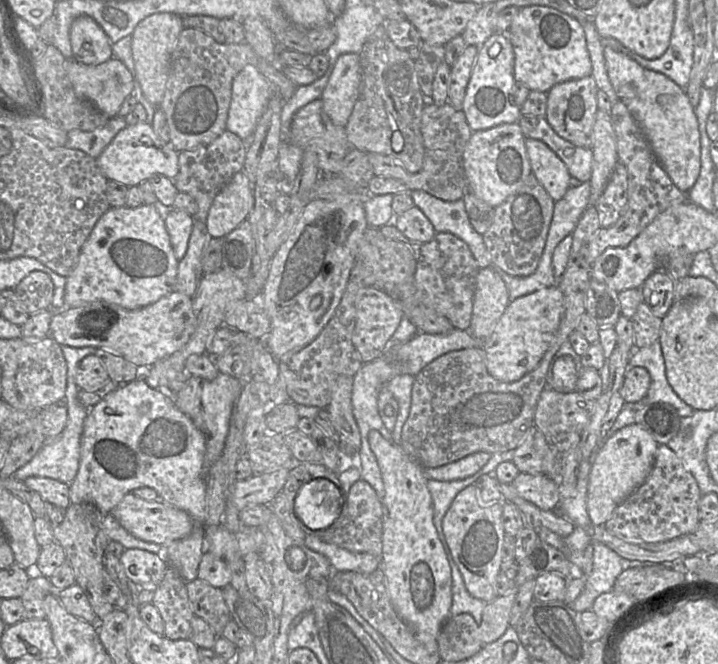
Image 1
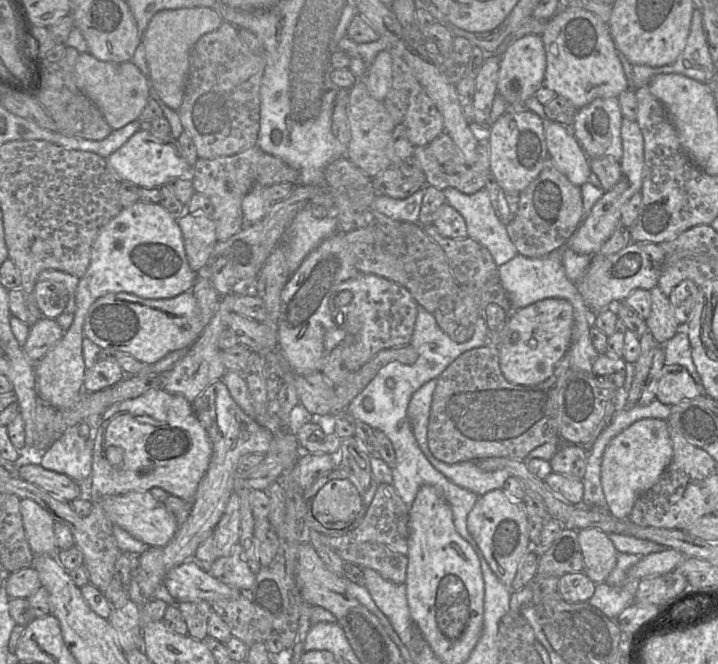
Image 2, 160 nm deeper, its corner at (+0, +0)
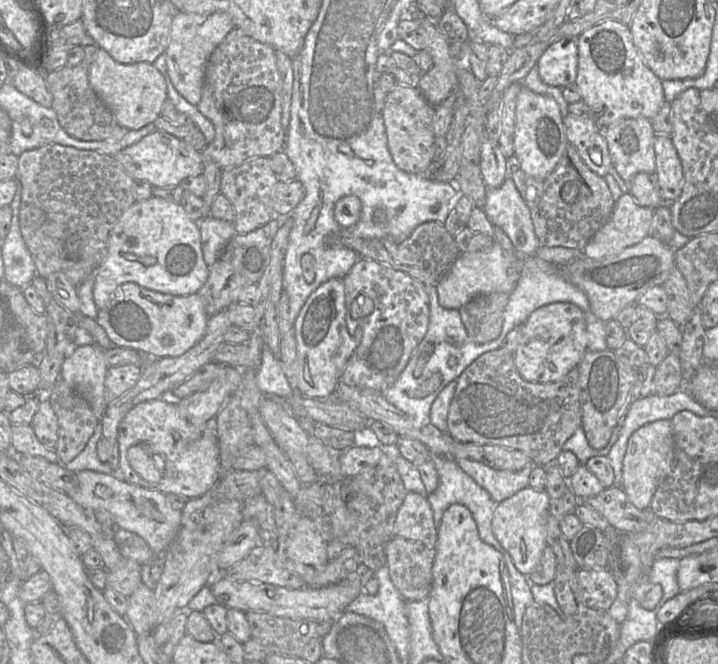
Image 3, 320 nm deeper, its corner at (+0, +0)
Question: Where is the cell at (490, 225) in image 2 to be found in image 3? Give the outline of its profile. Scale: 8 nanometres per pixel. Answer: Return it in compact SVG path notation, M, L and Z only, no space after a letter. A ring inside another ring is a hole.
M510 180L498 188L489 188L481 209L494 229L501 229L512 239L518 259L525 259L540 248L532 223L532 209Z

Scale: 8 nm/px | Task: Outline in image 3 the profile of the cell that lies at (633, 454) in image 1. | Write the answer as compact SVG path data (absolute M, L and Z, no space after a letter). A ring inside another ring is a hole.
M670 420L647 423L631 434L623 458L620 487L635 507L639 509L649 507L656 488L671 472L674 457L674 432Z

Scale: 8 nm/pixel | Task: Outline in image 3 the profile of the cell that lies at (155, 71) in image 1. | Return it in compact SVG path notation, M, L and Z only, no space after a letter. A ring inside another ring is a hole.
M178 11L175 14L169 44L163 54L171 83L190 104L197 105L201 100L207 62L214 49L234 27L231 17L225 12L197 14Z

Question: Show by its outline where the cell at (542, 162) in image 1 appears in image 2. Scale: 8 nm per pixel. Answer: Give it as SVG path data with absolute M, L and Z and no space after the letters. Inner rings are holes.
M544 120L544 134L549 160L568 180L581 186L592 174L590 158L581 148L569 127Z

